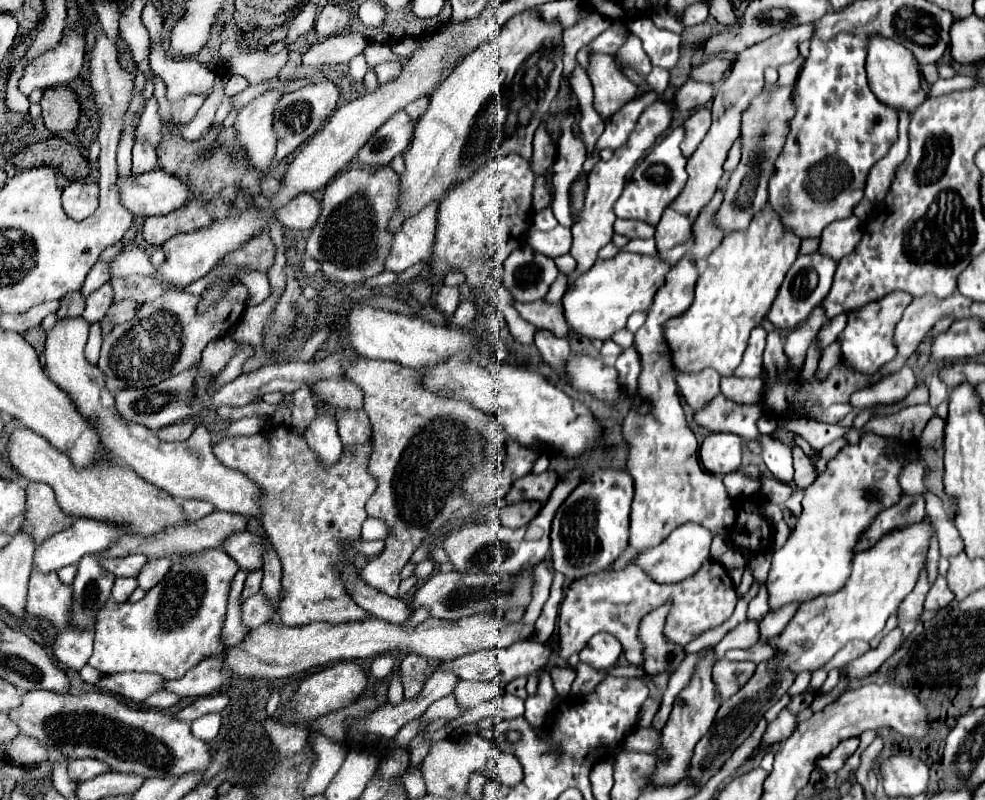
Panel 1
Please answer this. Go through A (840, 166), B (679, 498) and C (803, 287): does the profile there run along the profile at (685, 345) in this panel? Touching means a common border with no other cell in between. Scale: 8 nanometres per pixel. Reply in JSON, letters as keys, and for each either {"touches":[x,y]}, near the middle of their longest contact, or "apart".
{"A":{"touches":[780,222]},"B":{"touches":[675,315]},"C":{"touches":[780,284]}}

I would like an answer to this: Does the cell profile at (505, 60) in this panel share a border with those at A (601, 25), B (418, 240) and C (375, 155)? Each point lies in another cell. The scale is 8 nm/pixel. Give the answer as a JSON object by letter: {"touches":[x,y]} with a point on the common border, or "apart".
{"A":{"touches":[562,51]},"B":{"touches":[423,209]},"C":{"touches":[411,137]}}

